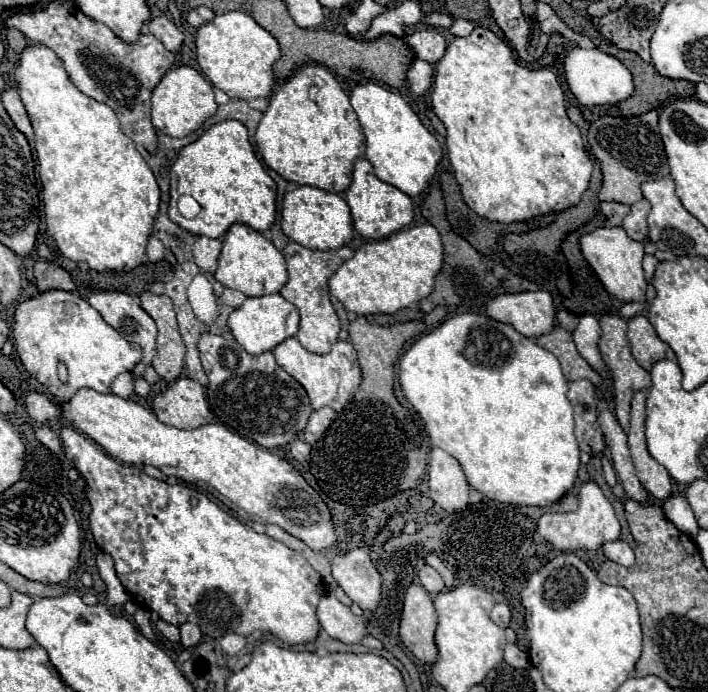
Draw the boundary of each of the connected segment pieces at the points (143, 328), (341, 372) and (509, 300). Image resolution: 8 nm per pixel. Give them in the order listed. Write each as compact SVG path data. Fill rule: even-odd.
M101 291L101 293L91 295L89 303L127 341L133 341L143 349L143 361L133 369L133 375L141 377L157 353L157 349L155 349L155 337L157 337L155 321L127 293Z
M291 337L291 339L285 339L281 345L277 345L273 349L273 355L277 363L305 387L313 409L331 407L333 411L339 413L345 409L345 405L361 385L361 367L357 361L357 351L349 341L337 341L331 353L315 355L307 351L295 337Z
M549 291L499 295L487 307L487 315L513 325L525 337L539 337L555 327L555 305Z

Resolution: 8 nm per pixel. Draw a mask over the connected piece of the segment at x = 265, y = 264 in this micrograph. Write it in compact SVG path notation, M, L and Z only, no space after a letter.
M235 223L223 237L223 251L219 257L219 267L215 279L229 289L237 289L247 297L259 297L269 293L279 293L287 283L287 265L283 253L259 231L245 223Z

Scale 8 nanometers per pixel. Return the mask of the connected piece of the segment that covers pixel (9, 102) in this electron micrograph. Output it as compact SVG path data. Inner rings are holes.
M7 89L3 95L1 95L1 103L5 105L7 113L11 115L13 123L17 125L17 129L21 133L25 133L25 137L29 139L29 143L33 145L33 127L31 127L31 121L29 121L29 115L21 103L21 97L19 97L19 91L17 89Z

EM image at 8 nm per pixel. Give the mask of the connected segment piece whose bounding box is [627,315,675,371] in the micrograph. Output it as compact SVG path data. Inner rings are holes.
M635 315L627 323L629 323L627 337L631 341L633 357L645 371L651 371L653 363L661 359L671 359L671 361L675 359L673 349L657 337L651 321L645 315Z

